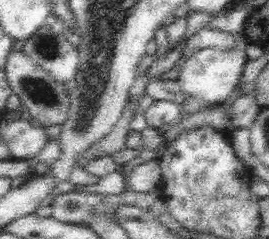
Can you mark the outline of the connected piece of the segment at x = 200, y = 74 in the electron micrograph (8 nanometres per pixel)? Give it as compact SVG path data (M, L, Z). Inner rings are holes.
M236 38L232 53L227 51L215 51L215 47L199 49L195 51L184 65L179 69L175 82L183 95L203 99L207 105L222 104L231 94L234 94L241 81L245 63L248 61L243 50L243 38Z

